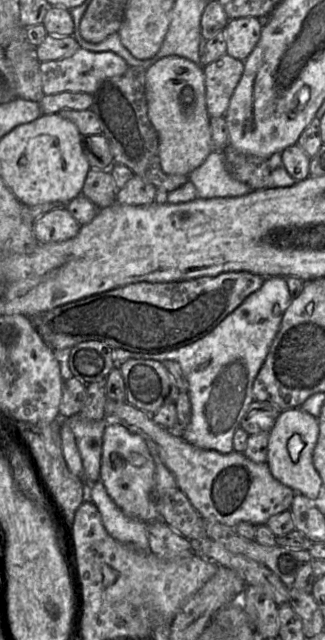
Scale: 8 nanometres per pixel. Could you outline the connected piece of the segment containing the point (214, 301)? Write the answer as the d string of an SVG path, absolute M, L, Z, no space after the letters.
M238 271L177 282L136 282L55 307L30 318L44 343L56 354L69 354L74 346L87 341L98 341L112 349L159 354L177 350L206 336L248 296L259 290L264 281L265 278L260 275Z

